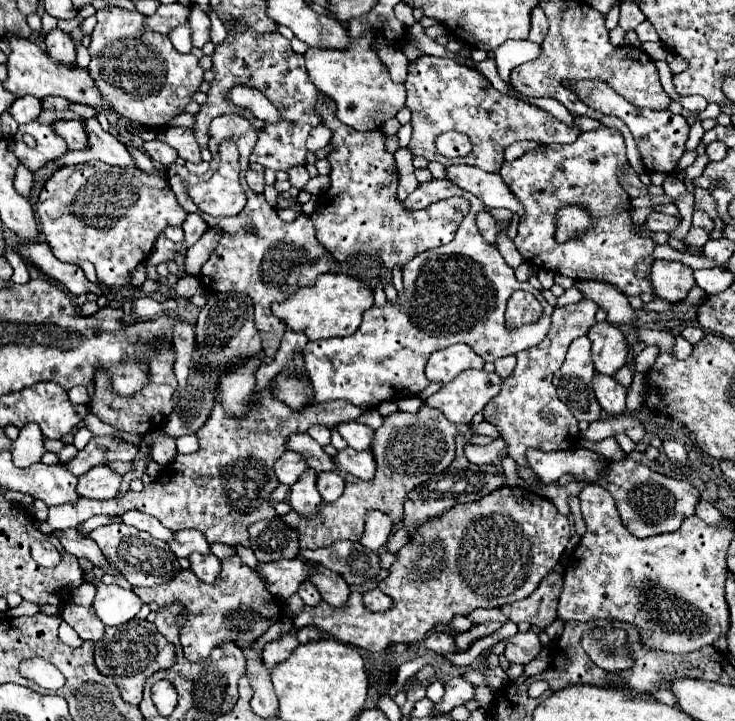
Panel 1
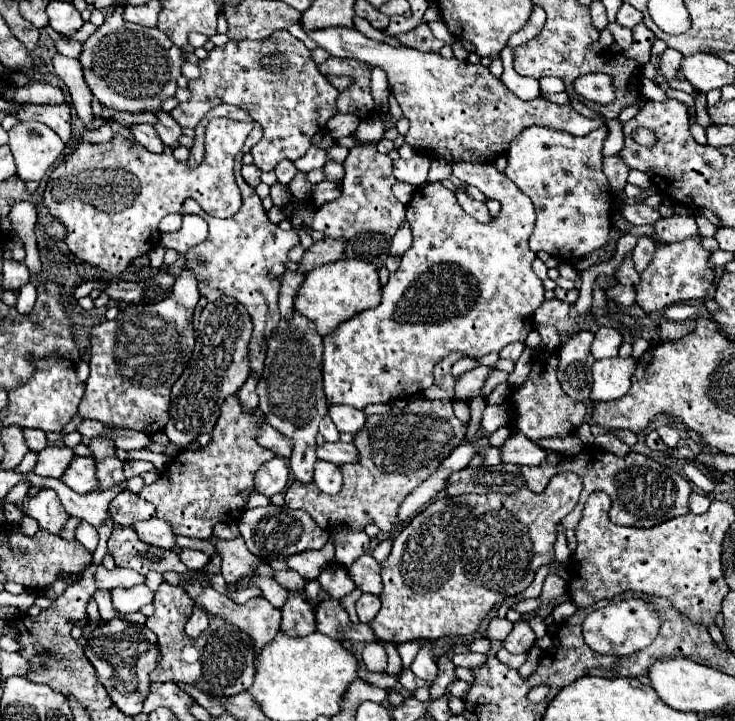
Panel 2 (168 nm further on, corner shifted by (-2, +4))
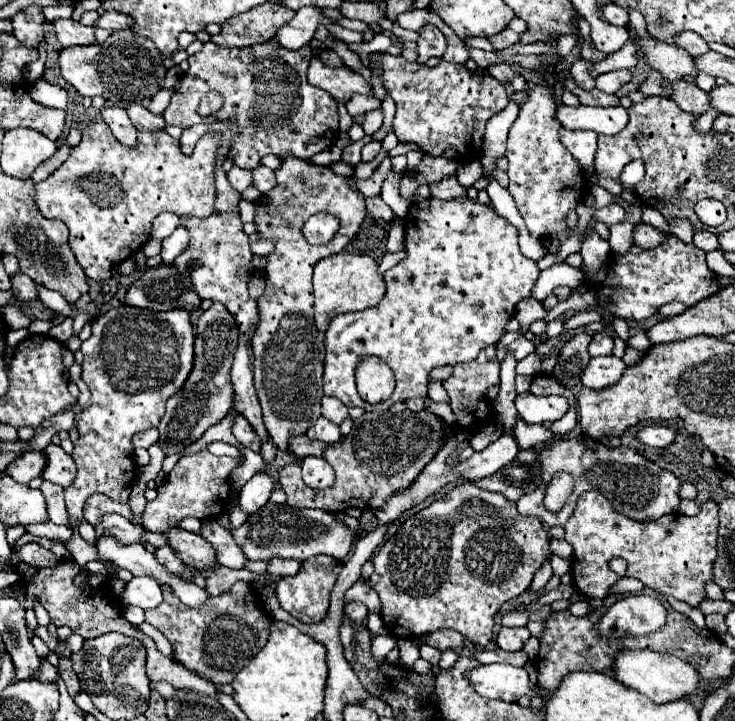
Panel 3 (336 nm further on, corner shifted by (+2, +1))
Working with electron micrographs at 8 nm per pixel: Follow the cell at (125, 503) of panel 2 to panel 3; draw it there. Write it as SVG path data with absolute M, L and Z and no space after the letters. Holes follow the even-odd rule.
M95 493L95 495L91 495L91 497L87 499L85 513L83 513L85 521L91 523L91 525L95 525L95 521L99 521L101 515L105 515L105 513L119 513L119 515L131 519L131 509L129 509L129 505L111 501L111 499L109 499L107 495L103 495L103 493Z

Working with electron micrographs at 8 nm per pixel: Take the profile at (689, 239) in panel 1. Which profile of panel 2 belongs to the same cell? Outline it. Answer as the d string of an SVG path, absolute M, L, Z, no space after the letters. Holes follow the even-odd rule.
M671 216L655 222L655 236L667 244L673 244L699 236L699 228L693 216Z

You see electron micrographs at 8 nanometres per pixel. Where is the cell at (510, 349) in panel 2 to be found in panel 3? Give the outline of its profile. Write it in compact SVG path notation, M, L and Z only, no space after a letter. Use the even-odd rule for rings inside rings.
M519 335L507 349L515 355L517 361L521 361L521 359L525 359L529 353L535 351L535 343L533 343L531 339L527 339L525 335Z

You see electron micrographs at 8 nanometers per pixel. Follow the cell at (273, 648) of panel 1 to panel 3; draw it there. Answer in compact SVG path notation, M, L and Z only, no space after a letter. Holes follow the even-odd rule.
M327 555L309 557L307 561L301 561L301 569L295 577L283 577L277 583L275 591L277 591L281 607L303 623L319 623L327 613L329 593L331 593L335 581L337 581L341 567L343 567L341 561L335 561L333 557L327 557Z

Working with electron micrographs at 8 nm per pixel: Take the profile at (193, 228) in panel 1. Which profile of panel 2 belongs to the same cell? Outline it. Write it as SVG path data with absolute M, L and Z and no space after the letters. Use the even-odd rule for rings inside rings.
M185 214L181 230L173 232L173 234L163 234L161 246L173 248L177 252L185 252L191 246L201 244L205 238L207 238L207 222L201 216Z

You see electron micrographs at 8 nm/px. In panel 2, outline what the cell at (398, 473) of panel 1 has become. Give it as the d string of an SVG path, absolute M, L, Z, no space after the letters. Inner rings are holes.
M413 398L403 410L391 408L385 414L369 416L365 428L353 440L359 450L359 462L341 466L341 492L337 496L327 496L313 482L305 486L293 482L285 490L285 508L305 510L323 530L333 530L337 526L363 530L367 524L375 524L381 532L391 532L397 526L395 514L403 498L407 498L423 478L435 474L441 456L447 458L447 454L463 442L465 432L467 426L455 418L451 400Z

